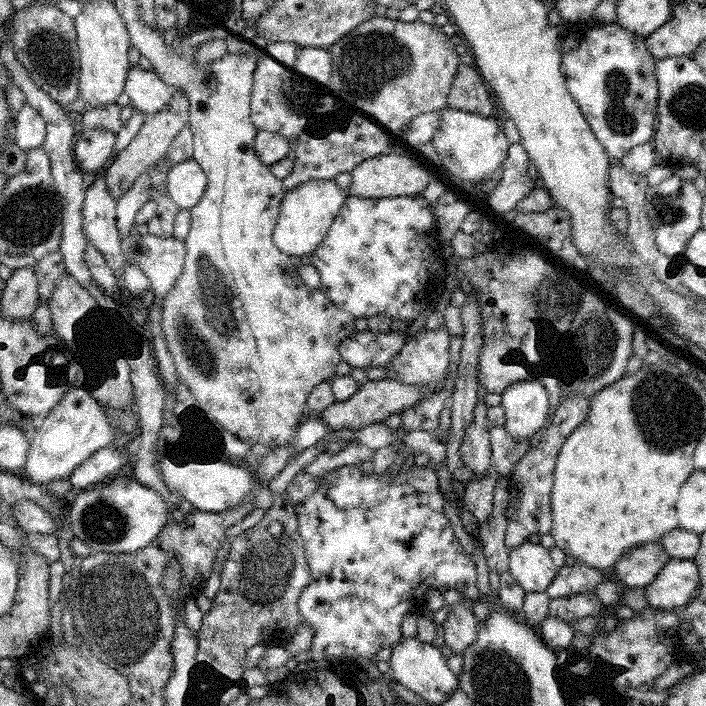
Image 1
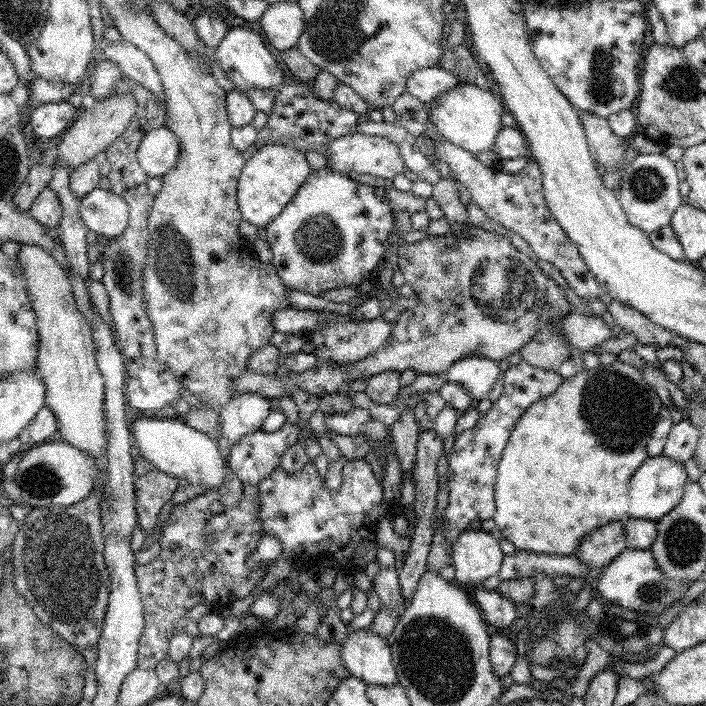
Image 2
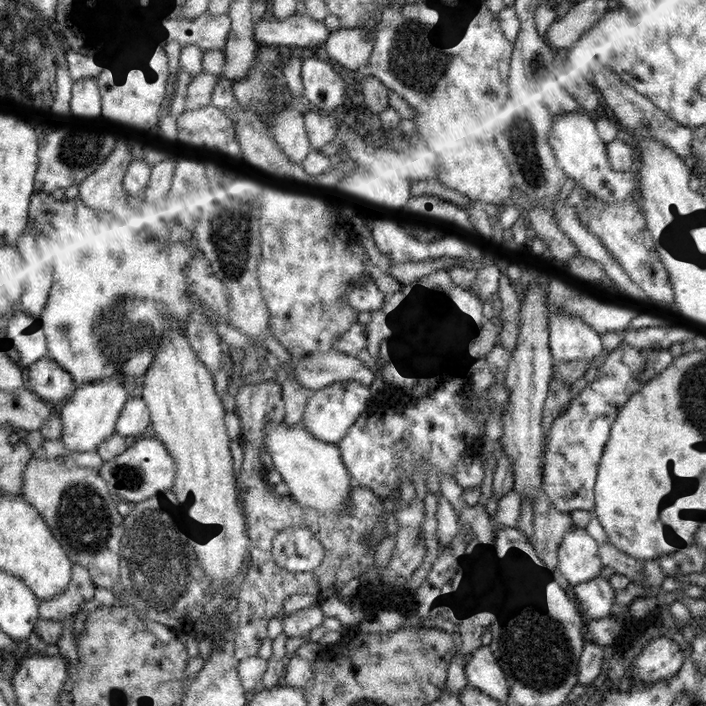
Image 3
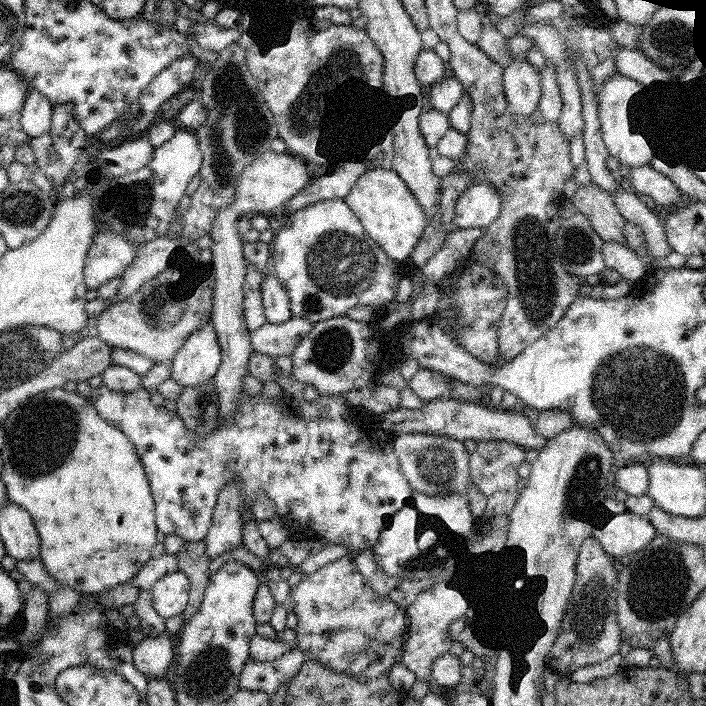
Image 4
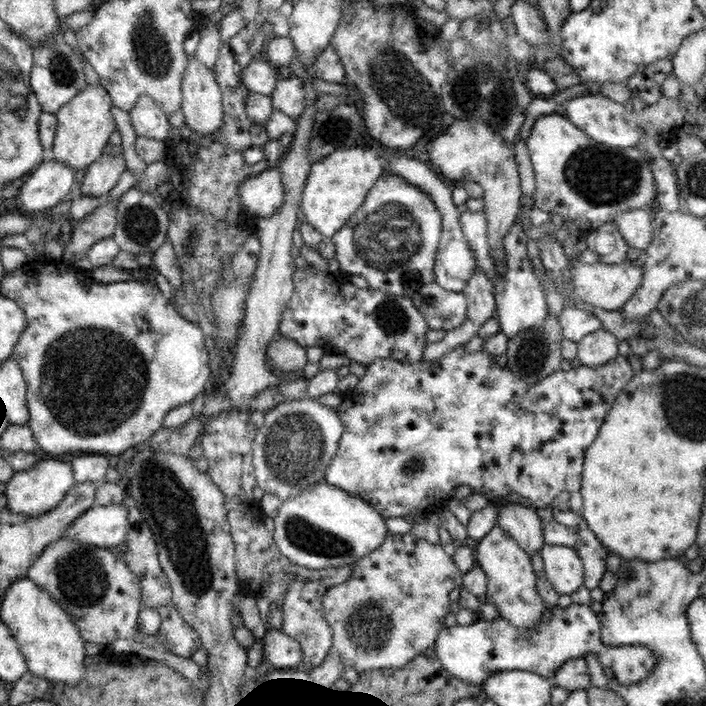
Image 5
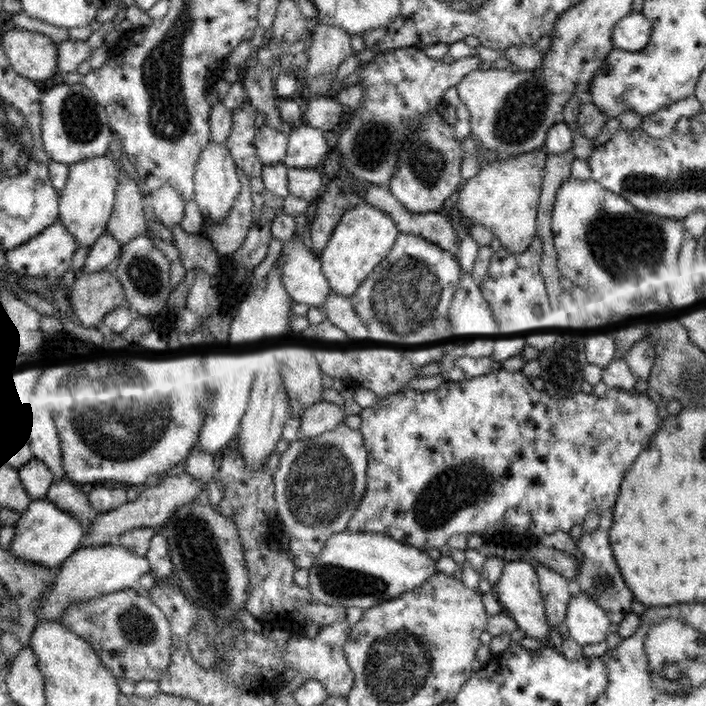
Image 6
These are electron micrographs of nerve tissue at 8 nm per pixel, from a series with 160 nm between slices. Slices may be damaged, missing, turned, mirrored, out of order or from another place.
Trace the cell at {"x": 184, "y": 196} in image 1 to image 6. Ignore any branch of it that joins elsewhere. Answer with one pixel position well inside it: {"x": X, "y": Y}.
{"x": 303, "y": 275}

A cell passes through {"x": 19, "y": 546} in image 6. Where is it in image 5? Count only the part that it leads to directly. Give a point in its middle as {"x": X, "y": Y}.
{"x": 36, "y": 492}

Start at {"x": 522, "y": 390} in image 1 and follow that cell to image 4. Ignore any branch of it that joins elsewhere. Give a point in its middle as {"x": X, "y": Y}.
{"x": 197, "y": 362}

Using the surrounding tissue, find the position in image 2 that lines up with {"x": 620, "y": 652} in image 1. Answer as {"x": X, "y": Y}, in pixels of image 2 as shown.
{"x": 559, "y": 636}

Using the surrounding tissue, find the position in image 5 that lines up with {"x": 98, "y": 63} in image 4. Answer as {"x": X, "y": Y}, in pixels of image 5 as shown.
{"x": 617, "y": 30}

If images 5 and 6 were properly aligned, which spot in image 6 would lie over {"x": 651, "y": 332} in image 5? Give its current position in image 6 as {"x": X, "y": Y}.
{"x": 675, "y": 363}

